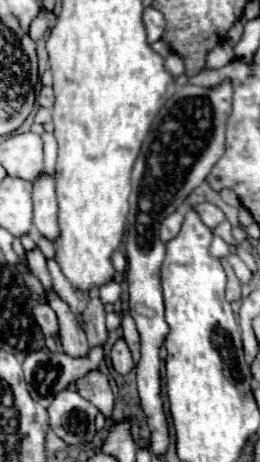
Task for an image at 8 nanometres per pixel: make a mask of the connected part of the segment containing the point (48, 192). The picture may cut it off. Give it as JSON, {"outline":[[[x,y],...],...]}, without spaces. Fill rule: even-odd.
{"outline":[[[41,173],[33,181],[33,223],[37,231],[51,241],[59,235],[55,179],[49,173]]]}

